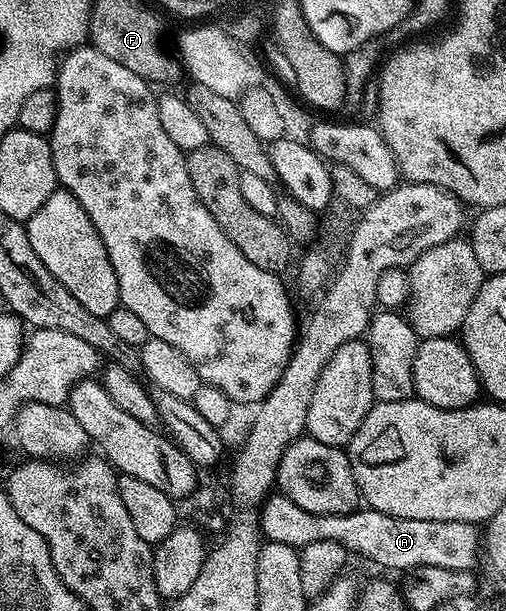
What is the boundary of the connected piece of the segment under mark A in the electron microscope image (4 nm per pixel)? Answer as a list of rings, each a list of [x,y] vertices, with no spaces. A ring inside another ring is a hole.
[[[274,492],[266,498],[257,511],[260,534],[265,541],[276,544],[288,544],[301,548],[308,544],[317,544],[320,540],[332,540],[343,546],[351,555],[360,554],[371,558],[390,570],[405,572],[416,567],[444,567],[449,570],[469,570],[477,565],[480,556],[480,532],[475,523],[448,520],[413,520],[400,516],[388,516],[379,510],[359,508],[352,514],[317,514],[300,508],[300,504],[292,504],[288,496]]]

